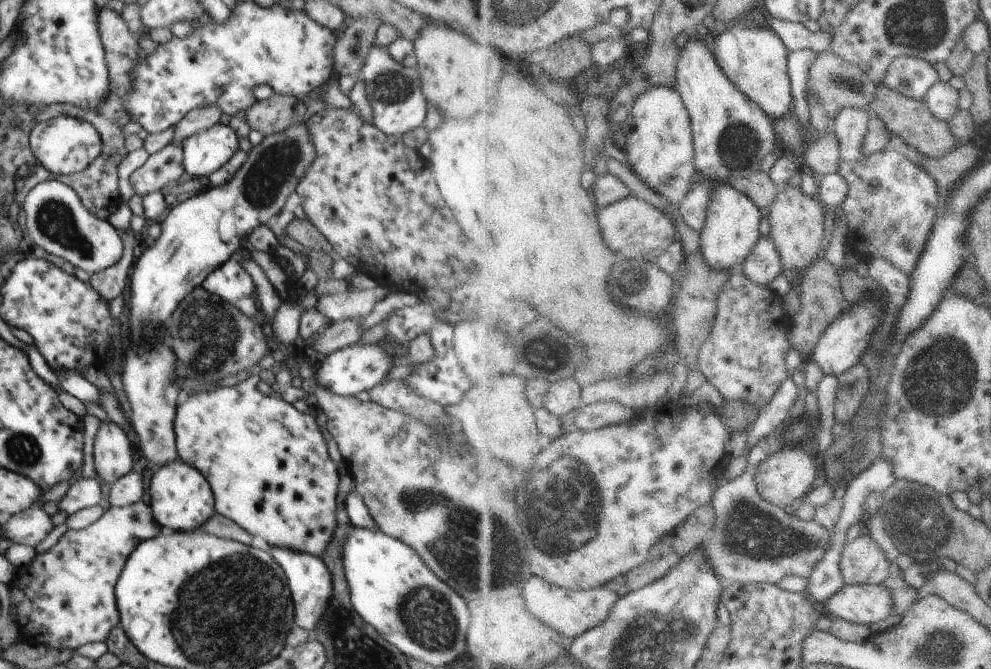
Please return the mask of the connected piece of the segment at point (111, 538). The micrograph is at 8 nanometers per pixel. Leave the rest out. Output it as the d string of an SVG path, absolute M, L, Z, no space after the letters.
M138 501L125 507L111 506L109 509L105 509L105 513L96 522L94 522L94 524L77 531L68 529L68 531L66 531L64 535L59 538L58 542L56 542L56 544L54 544L54 546L49 550L46 550L43 553L36 553L35 557L28 565L16 568L16 577L8 587L10 589L11 604L14 605L16 609L14 619L20 628L20 636L24 640L24 643L45 644L51 649L72 649L73 651L76 651L81 646L88 643L105 642L110 631L120 624L120 615L115 599L115 586L117 580L120 578L125 562L127 561L129 554L143 540L148 540L152 537L158 536L160 534L160 528L161 526L156 522L151 506L144 503L144 501Z

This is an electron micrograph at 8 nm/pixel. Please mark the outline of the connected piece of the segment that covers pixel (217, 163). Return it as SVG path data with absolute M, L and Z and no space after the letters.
M218 123L183 140L186 176L209 177L234 156L239 149L238 138L230 125Z

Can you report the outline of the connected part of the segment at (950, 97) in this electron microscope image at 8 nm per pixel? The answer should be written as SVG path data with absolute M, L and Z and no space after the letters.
M939 81L933 84L924 98L930 112L936 119L948 121L958 110L959 91L949 83Z

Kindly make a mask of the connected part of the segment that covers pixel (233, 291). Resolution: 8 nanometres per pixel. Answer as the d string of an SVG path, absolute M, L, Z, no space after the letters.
M234 256L211 272L201 284L204 290L218 295L222 300L234 303L243 296L256 295L250 274Z

